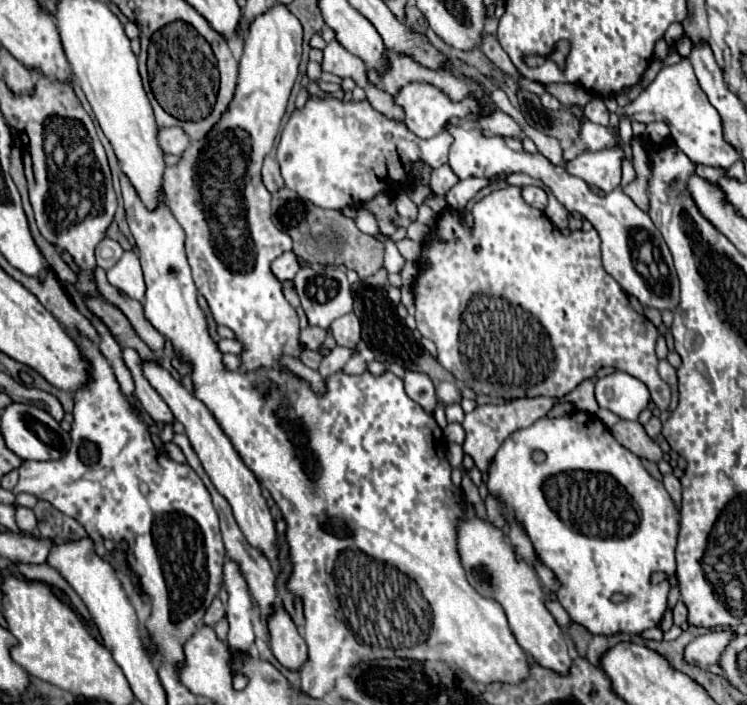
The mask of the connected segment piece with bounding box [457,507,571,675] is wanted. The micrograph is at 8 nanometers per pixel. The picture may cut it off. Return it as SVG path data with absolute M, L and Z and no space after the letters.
M467 507L467 519L469 521L459 525L457 545L459 545L461 561L467 569L469 583L481 595L493 597L495 601L501 603L517 643L535 663L555 671L557 675L569 675L569 669L571 669L569 645L567 645L565 633L559 629L559 625L543 605L545 595L541 591L541 585L533 567L529 567L523 561L517 561L501 529L493 527L489 521L475 519L475 513L471 507Z

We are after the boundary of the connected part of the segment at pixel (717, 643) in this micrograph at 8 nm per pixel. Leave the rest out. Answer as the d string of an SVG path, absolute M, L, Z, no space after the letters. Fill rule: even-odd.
M711 631L707 635L699 635L695 641L691 641L685 647L683 659L689 665L709 669L717 663L719 655L725 649L725 645L729 643L729 639L731 639L731 633L727 633L727 631Z

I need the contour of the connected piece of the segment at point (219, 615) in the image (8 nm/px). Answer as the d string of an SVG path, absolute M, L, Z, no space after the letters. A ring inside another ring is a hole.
M217 597L217 599L211 603L211 607L207 609L203 621L205 621L205 625L211 625L211 627L213 627L213 625L219 623L223 617L225 617L225 605L223 605L223 603L219 601L219 597Z

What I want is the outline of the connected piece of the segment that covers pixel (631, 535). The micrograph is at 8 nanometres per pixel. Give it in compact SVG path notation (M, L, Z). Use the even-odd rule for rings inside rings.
M573 411L573 413L563 415L563 417L541 417L531 427L515 431L513 435L509 435L505 439L505 443L499 447L497 455L493 457L493 461L489 465L487 487L489 487L489 493L505 507L507 523L517 525L527 533L527 537L531 539L533 549L537 553L537 559L555 573L557 581L561 583L559 589L557 589L557 601L569 613L573 623L583 625L593 635L613 635L613 633L619 633L619 631L639 633L643 629L651 629L651 627L659 625L659 621L665 613L665 607L667 607L667 593L669 593L669 587L671 587L669 577L675 573L675 545L677 545L677 533L679 533L679 517L677 517L675 505L673 505L669 493L665 491L663 483L653 479L645 471L641 459L635 453L631 453L629 449L625 449L623 445L619 445L615 441L615 437L609 433L609 429L601 423L601 419L597 415L589 415L585 411ZM535 451L545 453L545 459L541 463L535 461ZM653 571L663 571L667 575L667 579L657 583L657 585L651 585L649 577L651 577ZM617 593L623 593L627 597L627 601L623 601L623 603L615 601Z

